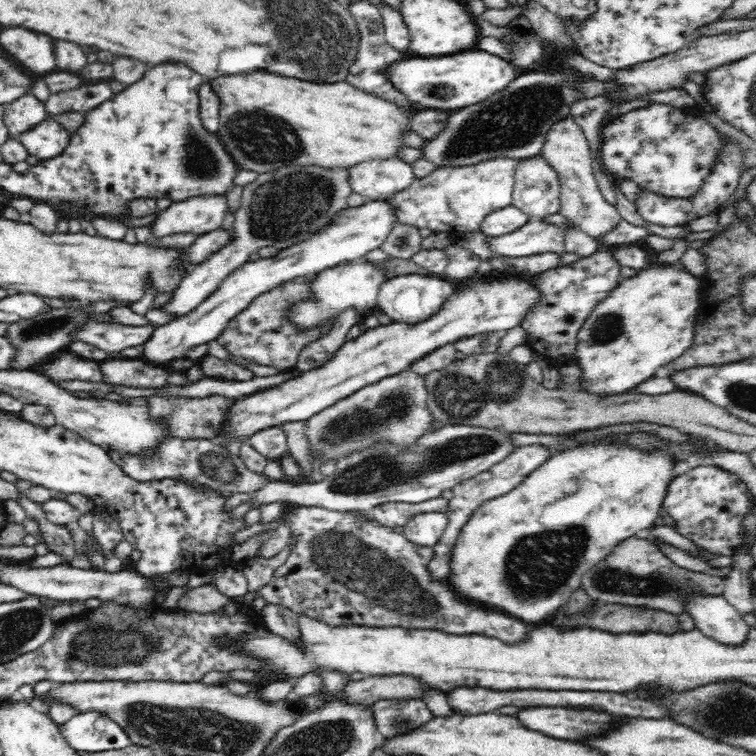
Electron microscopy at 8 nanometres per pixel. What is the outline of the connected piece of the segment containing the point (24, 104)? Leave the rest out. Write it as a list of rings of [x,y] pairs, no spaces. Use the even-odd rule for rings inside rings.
[[[30,93],[28,96],[18,98],[18,101],[5,106],[3,113],[3,121],[10,139],[19,139],[22,134],[30,132],[31,128],[49,117],[45,104],[42,104]]]

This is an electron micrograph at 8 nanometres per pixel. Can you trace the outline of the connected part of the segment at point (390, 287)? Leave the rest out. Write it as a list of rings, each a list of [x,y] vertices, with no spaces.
[[[421,274],[395,276],[381,284],[377,306],[386,316],[392,318],[393,322],[413,325],[433,317],[442,308],[442,305],[445,305],[452,292],[452,281],[438,277]]]

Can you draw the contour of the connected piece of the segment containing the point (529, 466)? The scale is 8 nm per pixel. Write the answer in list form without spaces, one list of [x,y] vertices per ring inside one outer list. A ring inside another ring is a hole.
[[[530,444],[519,446],[511,455],[508,455],[502,462],[492,466],[488,470],[458,483],[452,488],[454,496],[449,500],[449,511],[447,512],[448,524],[442,538],[433,546],[434,560],[428,563],[428,569],[434,579],[448,580],[452,570],[452,550],[458,540],[461,528],[469,519],[469,516],[487,500],[508,494],[514,490],[531,472],[534,472],[541,464],[544,464],[552,455],[553,450],[542,444]]]

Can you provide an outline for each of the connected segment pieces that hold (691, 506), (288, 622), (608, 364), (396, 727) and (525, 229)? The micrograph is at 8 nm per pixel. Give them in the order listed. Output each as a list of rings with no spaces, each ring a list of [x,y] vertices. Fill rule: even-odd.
[[[698,466],[672,479],[662,510],[676,520],[678,534],[710,553],[732,557],[744,540],[742,520],[750,512],[750,494],[731,472],[717,466]]]
[[[270,603],[262,609],[260,613],[261,620],[268,630],[294,644],[298,644],[298,638],[300,638],[298,615],[281,605]]]
[[[655,260],[650,267],[636,271],[634,276],[620,281],[618,286],[596,305],[577,336],[578,351],[575,354],[575,362],[583,370],[581,380],[585,390],[598,395],[628,393],[634,386],[652,378],[660,366],[682,356],[690,346],[694,346],[701,284],[701,277],[693,275],[684,266],[677,269],[672,264]]]
[[[421,698],[382,699],[374,702],[368,709],[372,711],[380,740],[412,732],[434,717]]]
[[[543,219],[529,220],[514,232],[491,237],[491,249],[500,256],[532,256],[565,252],[565,231]]]

